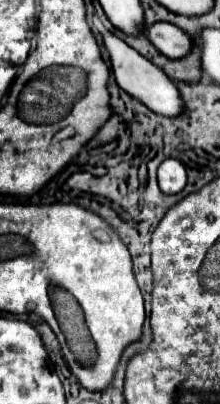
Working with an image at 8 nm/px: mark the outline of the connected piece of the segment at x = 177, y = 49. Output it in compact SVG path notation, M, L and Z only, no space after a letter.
M153 23L151 27L147 27L145 33L151 45L169 59L179 59L191 49L189 35L185 35L171 23Z

